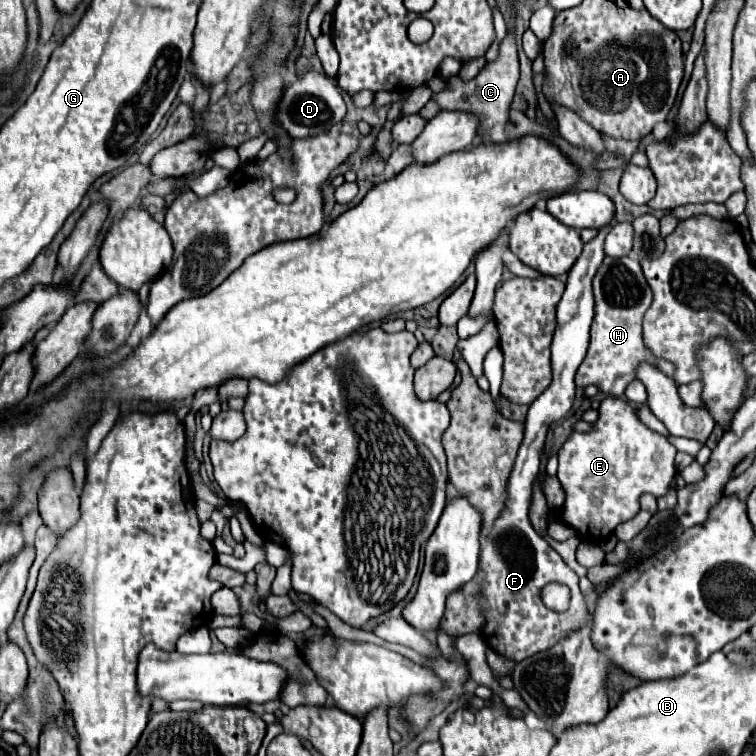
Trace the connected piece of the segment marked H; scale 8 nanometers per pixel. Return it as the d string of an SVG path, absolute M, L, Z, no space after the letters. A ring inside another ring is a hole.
M606 257L594 277L594 299L596 307L590 329L590 347L588 355L578 367L576 387L582 389L586 385L596 385L606 395L622 397L626 385L636 379L638 365L646 361L654 363L656 369L664 371L664 375L672 379L676 365L664 359L656 359L656 355L648 351L642 339L642 319L648 307L652 305L652 289L644 279L640 263L630 257Z

